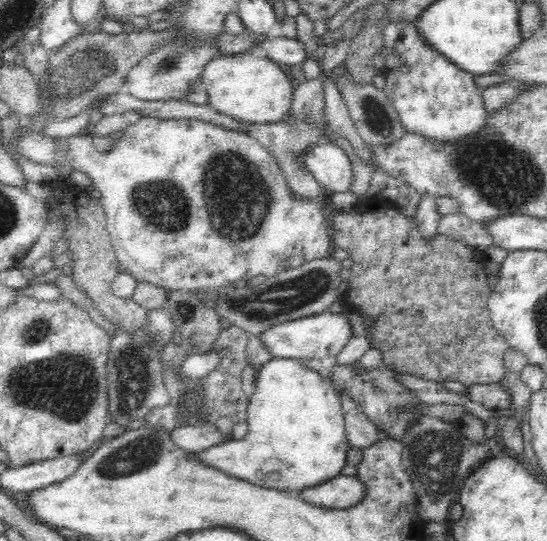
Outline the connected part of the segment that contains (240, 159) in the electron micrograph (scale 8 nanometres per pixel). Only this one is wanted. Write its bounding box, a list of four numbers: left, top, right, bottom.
[17,116,331,292]

